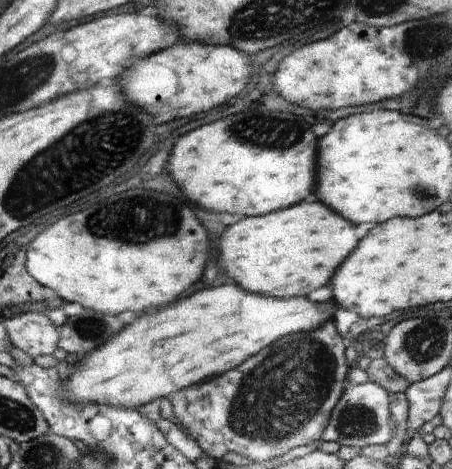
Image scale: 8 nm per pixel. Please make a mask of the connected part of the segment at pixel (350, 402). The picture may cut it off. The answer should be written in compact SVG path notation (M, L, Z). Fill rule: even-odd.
M373 382L349 386L331 412L329 423L323 430L322 439L338 443L340 446L353 446L361 449L367 445L383 445L391 439L391 414L389 392Z

